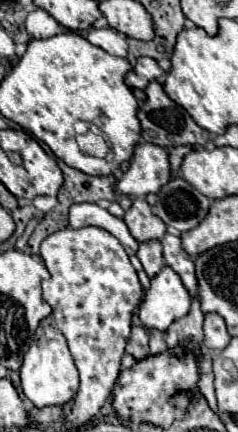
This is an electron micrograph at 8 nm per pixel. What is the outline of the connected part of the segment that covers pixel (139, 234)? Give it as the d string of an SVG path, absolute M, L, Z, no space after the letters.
M134 199L134 205L126 211L124 215L124 223L128 225L132 237L138 243L148 243L148 241L158 241L164 231L156 231L156 229L164 229L162 219L158 219L150 205L144 199Z

